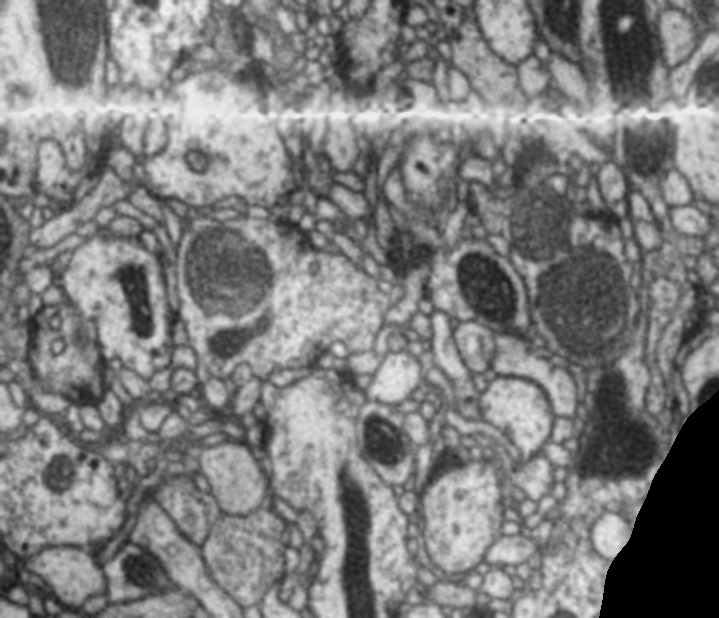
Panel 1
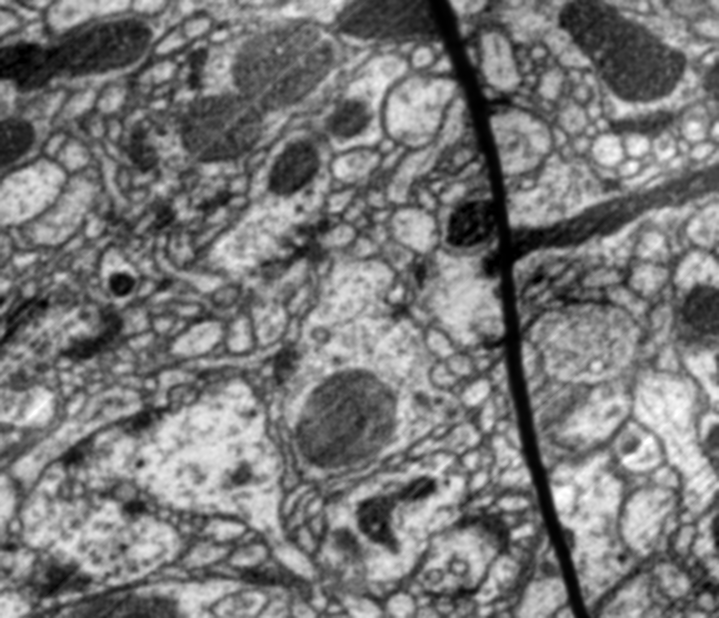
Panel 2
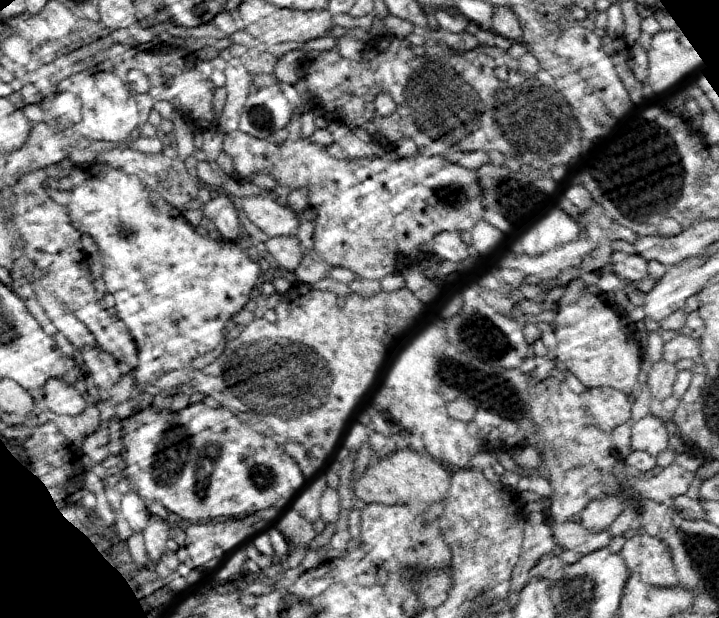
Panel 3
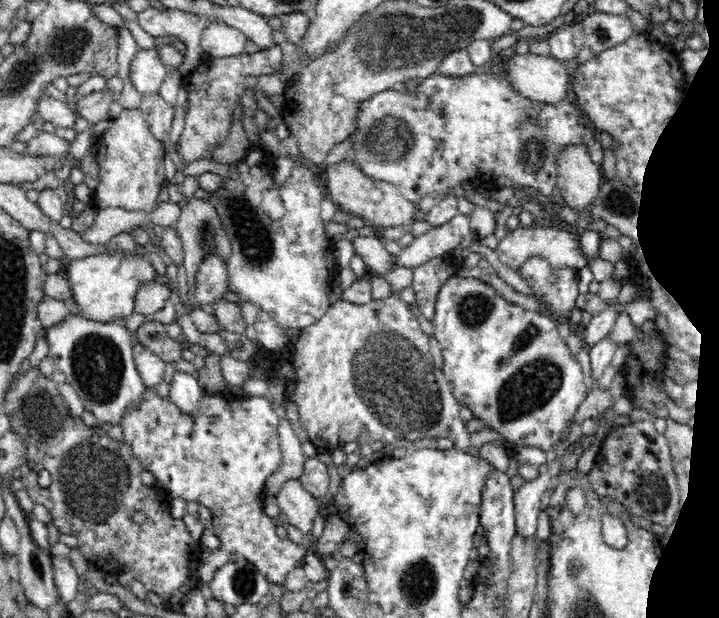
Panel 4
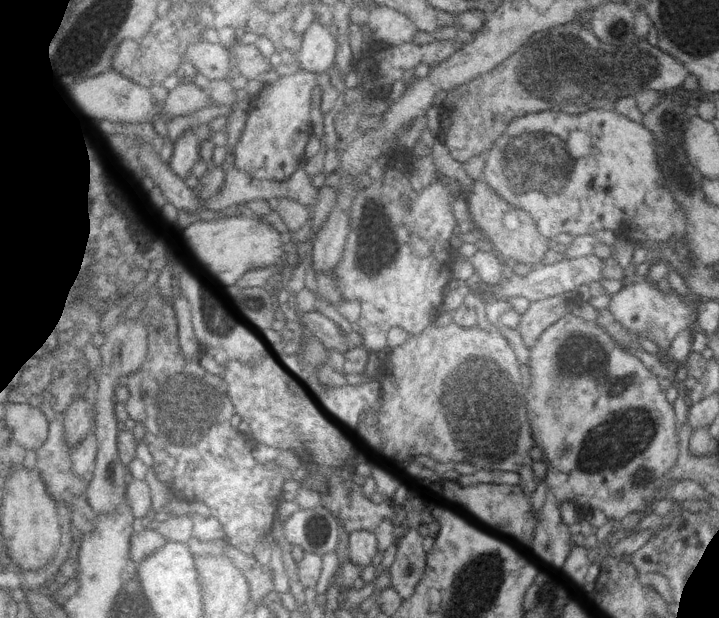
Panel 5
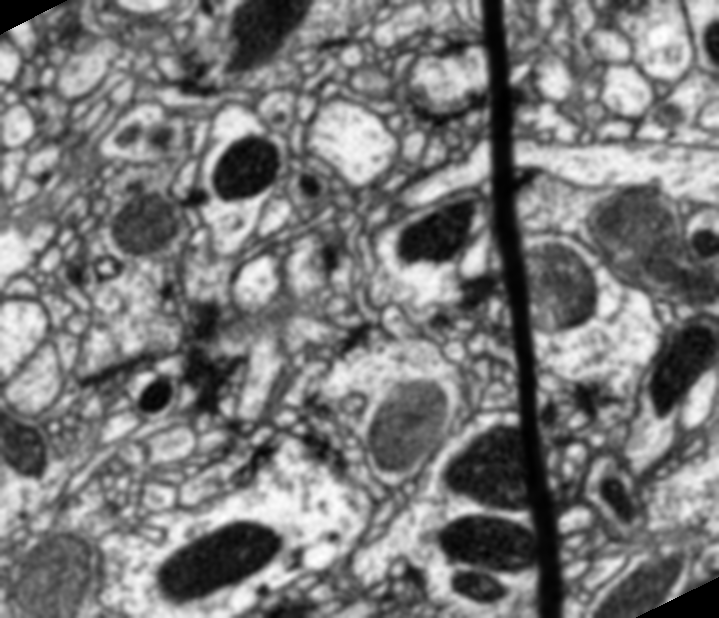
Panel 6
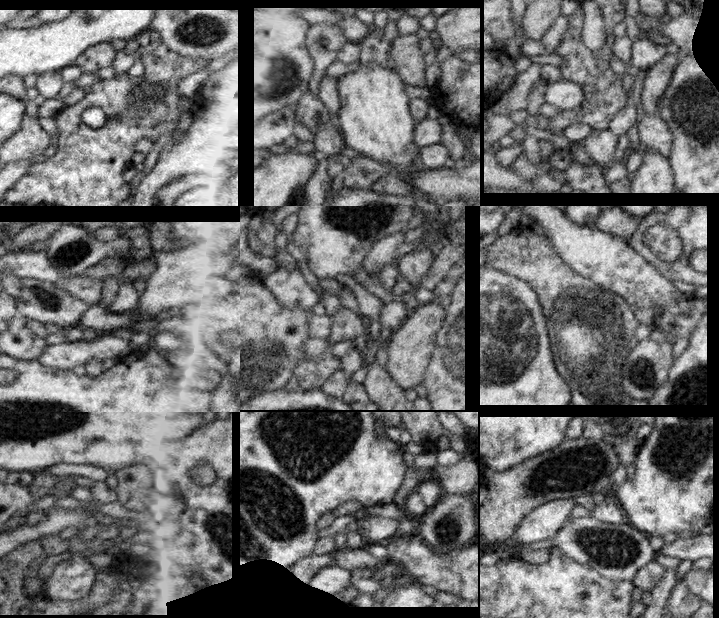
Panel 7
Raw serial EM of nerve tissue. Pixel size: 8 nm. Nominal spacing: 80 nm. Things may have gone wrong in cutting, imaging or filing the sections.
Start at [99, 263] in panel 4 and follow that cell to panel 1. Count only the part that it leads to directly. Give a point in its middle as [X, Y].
[517, 407]

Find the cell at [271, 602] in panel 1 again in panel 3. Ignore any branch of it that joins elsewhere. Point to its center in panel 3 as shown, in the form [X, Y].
[573, 537]

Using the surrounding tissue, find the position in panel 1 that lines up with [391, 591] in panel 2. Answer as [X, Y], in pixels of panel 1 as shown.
[50, 277]

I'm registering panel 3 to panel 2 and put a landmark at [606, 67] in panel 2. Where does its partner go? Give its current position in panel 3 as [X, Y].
[716, 386]

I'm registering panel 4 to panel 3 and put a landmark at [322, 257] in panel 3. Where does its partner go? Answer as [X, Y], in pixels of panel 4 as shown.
[286, 451]

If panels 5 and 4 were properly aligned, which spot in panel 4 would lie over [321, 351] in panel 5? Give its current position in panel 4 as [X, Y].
[224, 370]

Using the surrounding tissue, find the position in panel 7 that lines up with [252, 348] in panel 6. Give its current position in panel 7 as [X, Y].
[174, 262]

